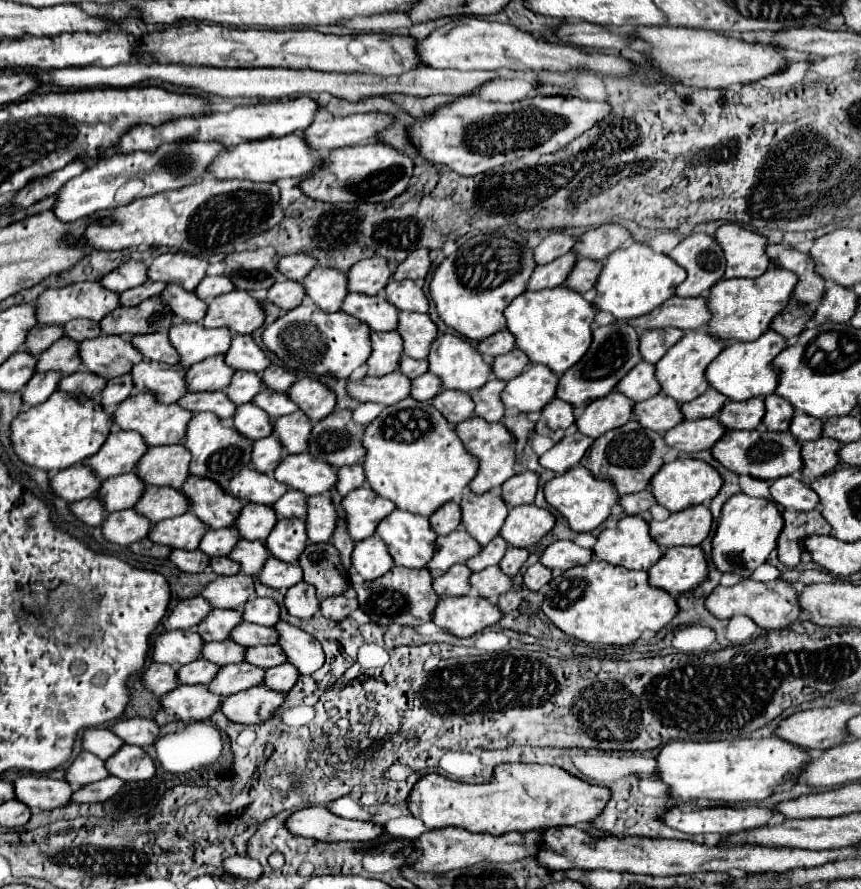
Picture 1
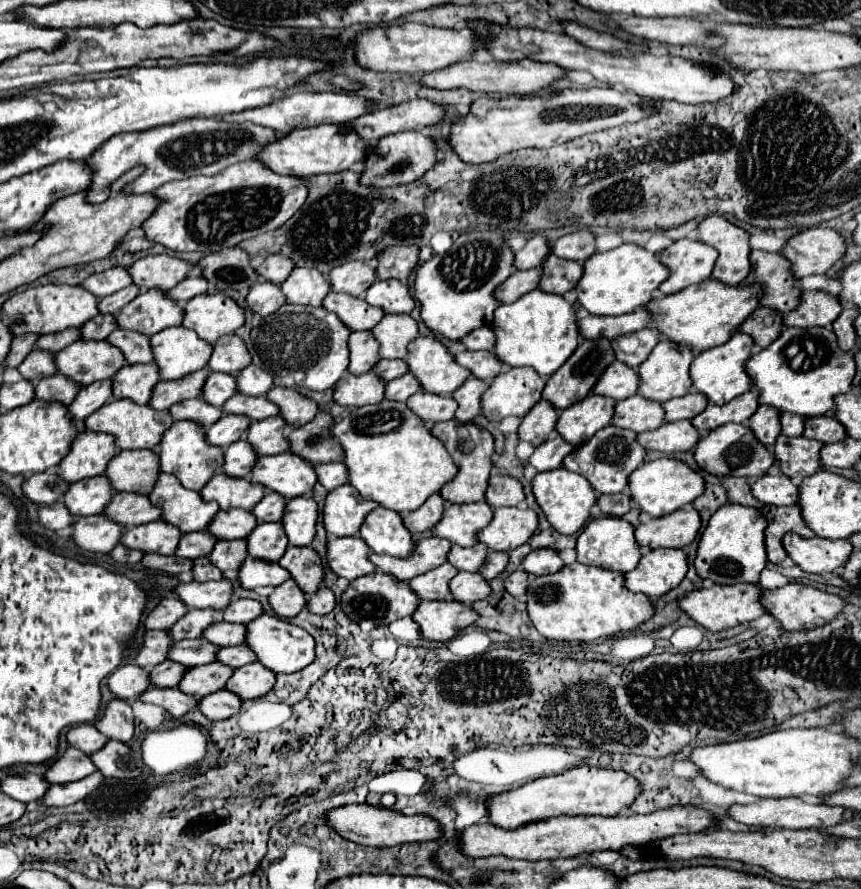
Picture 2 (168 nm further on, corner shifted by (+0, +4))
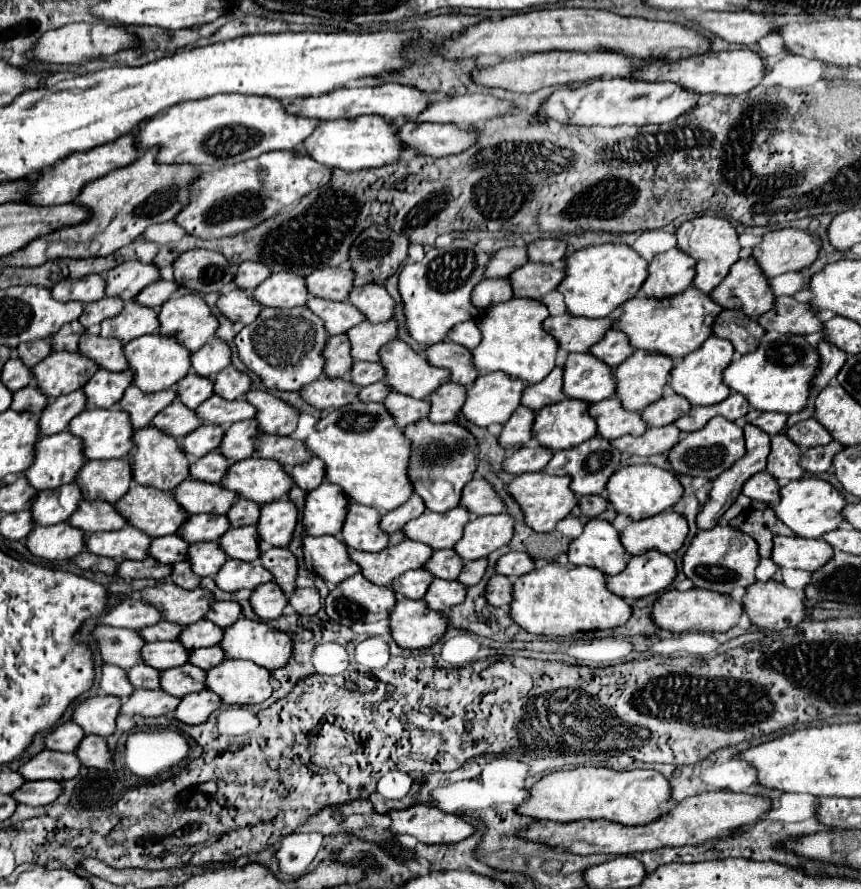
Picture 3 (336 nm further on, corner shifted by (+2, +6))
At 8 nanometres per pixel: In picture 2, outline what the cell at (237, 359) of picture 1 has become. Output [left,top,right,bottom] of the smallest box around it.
[209,333,251,373]

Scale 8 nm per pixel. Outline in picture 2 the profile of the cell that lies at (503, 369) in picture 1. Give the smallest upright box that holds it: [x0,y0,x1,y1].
[457,351,503,381]

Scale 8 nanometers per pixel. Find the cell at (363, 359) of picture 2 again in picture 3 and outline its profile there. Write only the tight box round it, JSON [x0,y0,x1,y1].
[323,335,353,379]

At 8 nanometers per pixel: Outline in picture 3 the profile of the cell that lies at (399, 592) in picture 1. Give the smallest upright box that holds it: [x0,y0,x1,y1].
[325,573,395,625]

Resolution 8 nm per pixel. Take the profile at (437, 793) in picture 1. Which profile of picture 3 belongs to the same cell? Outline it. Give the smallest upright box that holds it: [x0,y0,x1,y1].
[519,767,671,825]

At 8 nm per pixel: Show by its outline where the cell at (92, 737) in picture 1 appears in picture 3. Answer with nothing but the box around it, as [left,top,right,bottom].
[45,721,83,751]

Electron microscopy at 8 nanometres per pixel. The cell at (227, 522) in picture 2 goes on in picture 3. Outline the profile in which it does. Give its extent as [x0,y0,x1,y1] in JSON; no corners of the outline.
[177,515,229,545]

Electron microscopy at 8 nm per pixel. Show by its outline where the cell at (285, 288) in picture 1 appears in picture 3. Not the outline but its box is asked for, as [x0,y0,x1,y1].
[217,289,261,325]

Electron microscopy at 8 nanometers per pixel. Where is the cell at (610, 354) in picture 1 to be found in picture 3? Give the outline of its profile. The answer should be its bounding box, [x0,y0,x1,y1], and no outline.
[521,367,565,413]

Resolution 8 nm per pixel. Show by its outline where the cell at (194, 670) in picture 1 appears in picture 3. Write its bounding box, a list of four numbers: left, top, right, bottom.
[129,663,159,689]

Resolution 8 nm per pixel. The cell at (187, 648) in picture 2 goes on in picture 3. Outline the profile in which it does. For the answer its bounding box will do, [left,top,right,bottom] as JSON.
[141,641,189,671]

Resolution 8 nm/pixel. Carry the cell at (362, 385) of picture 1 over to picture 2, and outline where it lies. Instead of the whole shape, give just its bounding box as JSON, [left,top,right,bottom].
[333,371,385,407]

